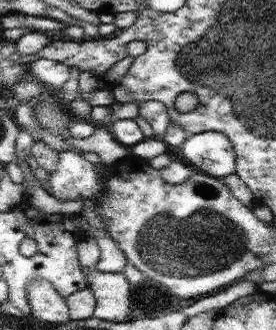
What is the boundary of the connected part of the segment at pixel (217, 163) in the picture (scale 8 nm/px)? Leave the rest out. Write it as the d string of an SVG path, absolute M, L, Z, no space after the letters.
M203 131L199 135L189 135L179 153L187 161L187 165L203 175L225 179L235 173L235 151L229 139L217 131Z

